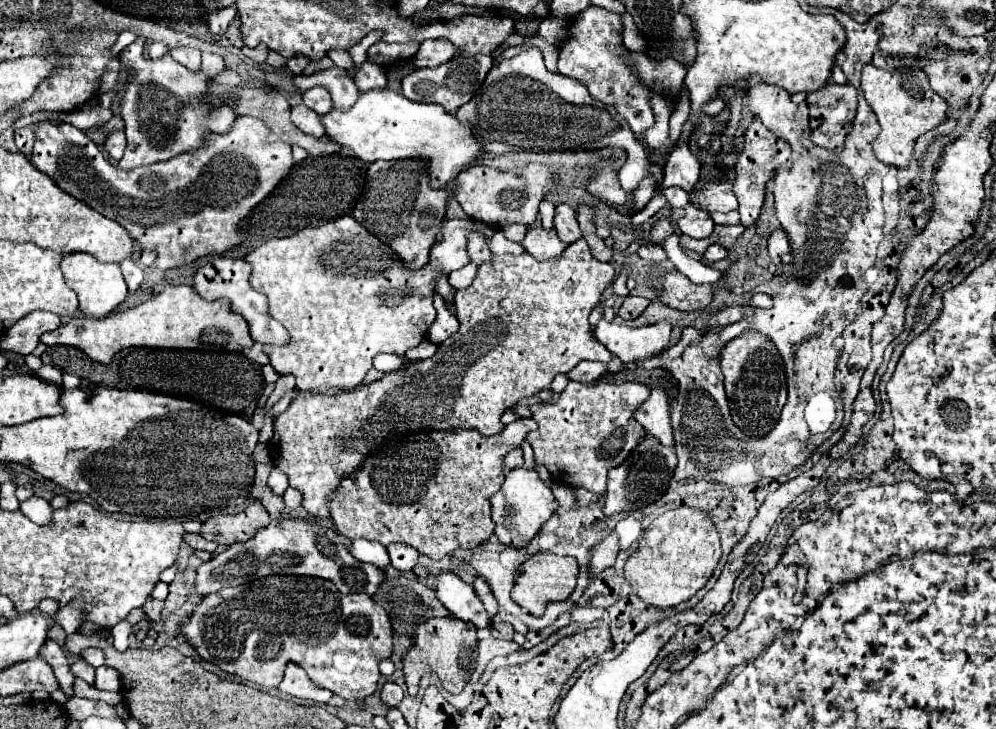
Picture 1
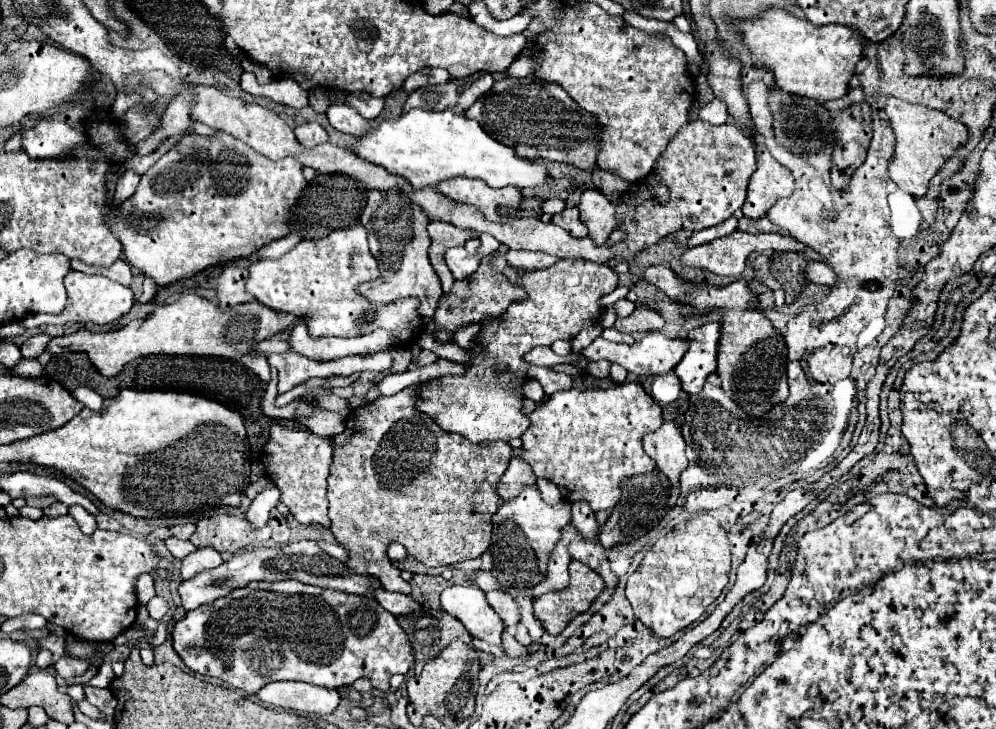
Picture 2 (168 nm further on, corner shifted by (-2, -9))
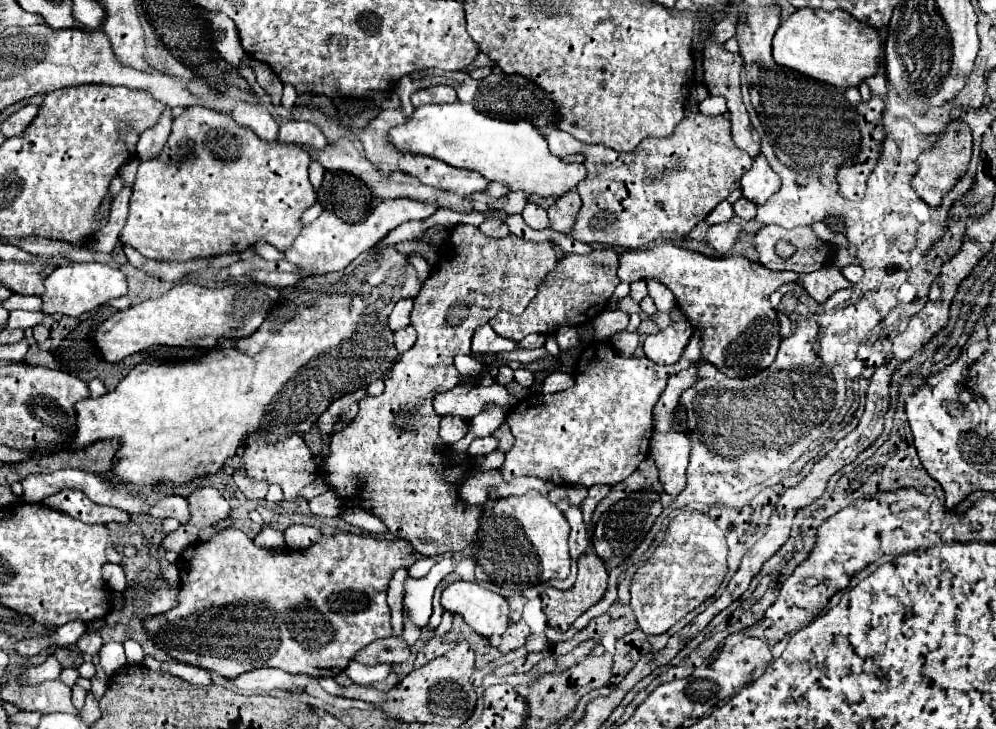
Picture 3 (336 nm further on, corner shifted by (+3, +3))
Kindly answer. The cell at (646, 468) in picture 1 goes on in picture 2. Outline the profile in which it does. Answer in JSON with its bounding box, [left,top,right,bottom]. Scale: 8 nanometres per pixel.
[600,470,680,546]

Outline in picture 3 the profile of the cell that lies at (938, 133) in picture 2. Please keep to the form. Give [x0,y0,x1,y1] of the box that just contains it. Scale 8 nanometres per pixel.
[913,122,973,208]

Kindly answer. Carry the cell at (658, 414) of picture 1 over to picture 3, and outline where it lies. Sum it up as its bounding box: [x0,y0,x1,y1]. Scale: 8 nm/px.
[649,432,691,498]

